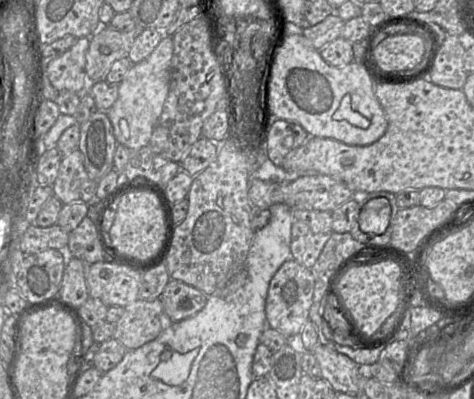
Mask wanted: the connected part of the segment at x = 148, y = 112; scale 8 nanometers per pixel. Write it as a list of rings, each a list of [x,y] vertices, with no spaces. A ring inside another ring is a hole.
[[[164,35],[148,57],[139,63],[132,64],[119,84],[117,100],[106,112],[117,144],[127,147],[130,151],[137,151],[149,145],[169,93],[172,56],[172,36]]]

